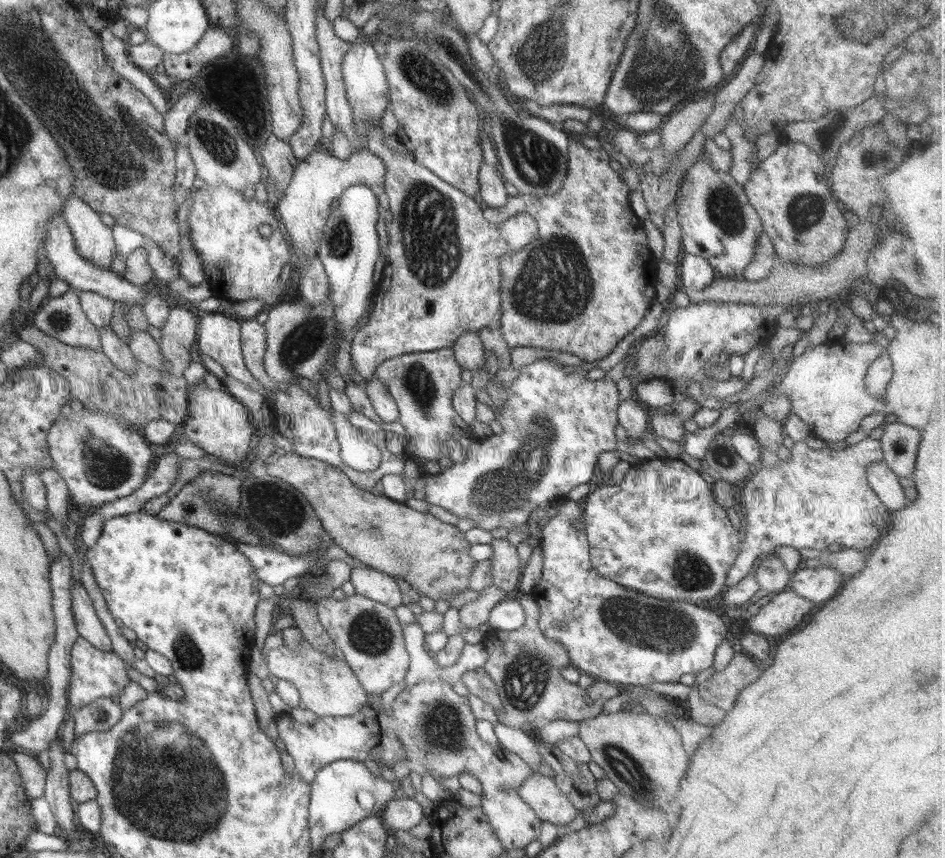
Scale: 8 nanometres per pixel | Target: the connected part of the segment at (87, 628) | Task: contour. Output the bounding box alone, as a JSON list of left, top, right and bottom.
[72,580,111,650]

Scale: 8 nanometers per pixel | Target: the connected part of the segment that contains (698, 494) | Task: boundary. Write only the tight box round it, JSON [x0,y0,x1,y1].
[581,457,742,605]

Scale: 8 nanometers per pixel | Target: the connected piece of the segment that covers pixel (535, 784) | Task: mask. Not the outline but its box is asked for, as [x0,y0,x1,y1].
[517,770,580,824]

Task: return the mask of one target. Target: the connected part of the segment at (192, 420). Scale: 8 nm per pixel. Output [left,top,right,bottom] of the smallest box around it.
[179,382,258,466]

